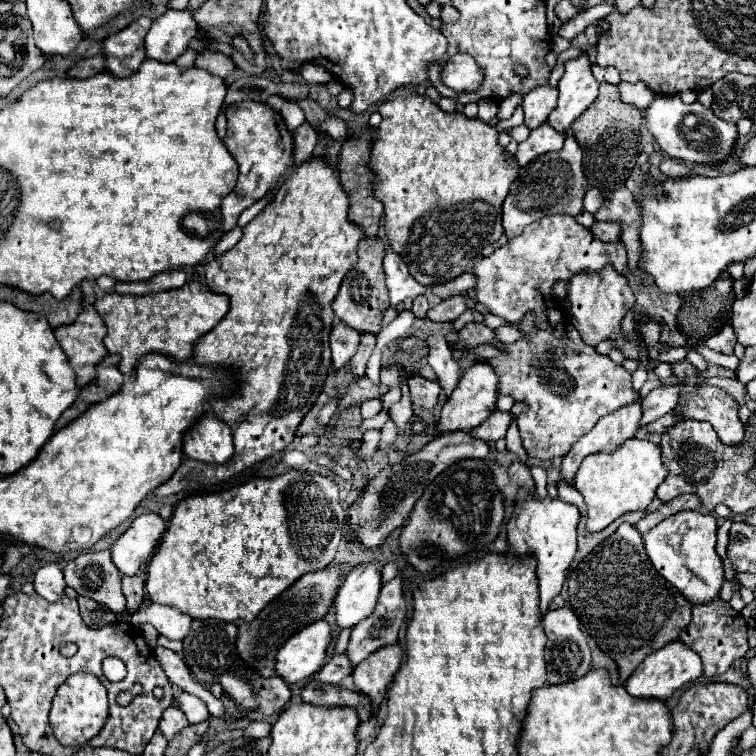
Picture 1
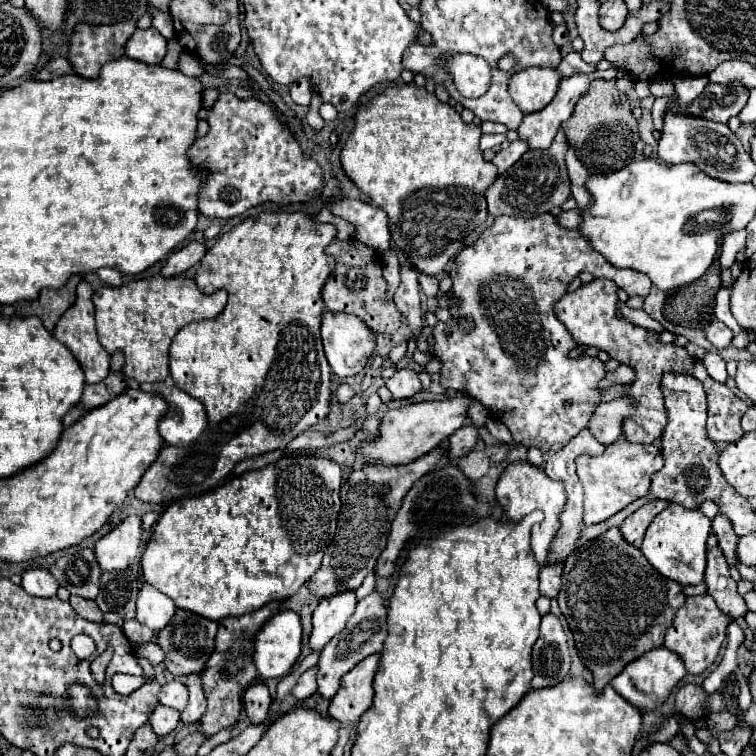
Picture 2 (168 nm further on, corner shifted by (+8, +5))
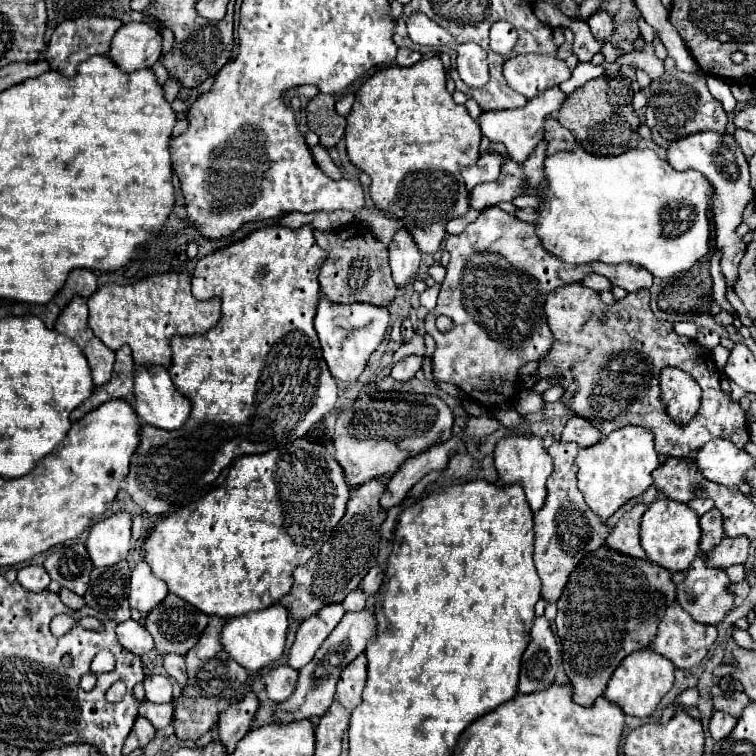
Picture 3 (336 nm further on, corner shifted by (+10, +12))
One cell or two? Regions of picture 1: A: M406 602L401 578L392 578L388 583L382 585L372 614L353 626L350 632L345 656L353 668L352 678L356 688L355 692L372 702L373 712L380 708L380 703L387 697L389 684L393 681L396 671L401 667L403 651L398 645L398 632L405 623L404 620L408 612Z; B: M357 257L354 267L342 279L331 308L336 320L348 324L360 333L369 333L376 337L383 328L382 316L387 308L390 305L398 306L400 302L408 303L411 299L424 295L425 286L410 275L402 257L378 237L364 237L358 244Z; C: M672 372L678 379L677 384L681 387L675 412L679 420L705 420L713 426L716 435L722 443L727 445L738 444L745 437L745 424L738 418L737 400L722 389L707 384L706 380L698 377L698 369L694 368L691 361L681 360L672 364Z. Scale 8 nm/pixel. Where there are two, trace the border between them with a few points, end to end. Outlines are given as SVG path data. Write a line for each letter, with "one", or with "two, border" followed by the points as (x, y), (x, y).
A: two, border (397, 643), (380, 647), (353, 669)
B: two, border (387, 246), (382, 258), (382, 267), (385, 274), (388, 299), (391, 304)
C: one

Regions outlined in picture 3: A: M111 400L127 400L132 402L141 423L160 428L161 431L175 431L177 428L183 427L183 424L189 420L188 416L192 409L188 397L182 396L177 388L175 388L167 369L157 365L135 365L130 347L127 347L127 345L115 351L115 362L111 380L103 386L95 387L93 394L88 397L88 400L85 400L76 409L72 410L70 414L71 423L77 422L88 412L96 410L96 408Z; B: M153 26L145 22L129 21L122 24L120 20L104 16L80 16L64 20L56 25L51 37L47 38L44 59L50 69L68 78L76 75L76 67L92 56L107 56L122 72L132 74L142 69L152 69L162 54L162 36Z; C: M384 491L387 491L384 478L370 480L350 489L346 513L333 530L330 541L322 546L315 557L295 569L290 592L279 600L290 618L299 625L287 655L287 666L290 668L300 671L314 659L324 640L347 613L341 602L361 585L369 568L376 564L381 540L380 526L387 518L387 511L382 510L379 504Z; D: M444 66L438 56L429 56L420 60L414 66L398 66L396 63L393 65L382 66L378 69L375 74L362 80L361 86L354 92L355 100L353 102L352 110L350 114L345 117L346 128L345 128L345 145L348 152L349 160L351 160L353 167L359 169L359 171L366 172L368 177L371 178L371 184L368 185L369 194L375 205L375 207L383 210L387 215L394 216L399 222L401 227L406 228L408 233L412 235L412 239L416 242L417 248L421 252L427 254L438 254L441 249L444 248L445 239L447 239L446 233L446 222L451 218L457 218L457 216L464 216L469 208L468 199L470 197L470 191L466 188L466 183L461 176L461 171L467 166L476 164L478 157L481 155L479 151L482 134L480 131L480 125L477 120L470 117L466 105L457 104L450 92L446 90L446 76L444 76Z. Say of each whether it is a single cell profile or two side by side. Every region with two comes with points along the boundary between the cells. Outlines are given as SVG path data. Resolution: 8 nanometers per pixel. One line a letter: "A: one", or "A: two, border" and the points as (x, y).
A: two, border (137, 365), (134, 369), (132, 401)
B: two, border (123, 24), (113, 34), (107, 54)
C: two, border (340, 603), (328, 603), (298, 624)
D: one

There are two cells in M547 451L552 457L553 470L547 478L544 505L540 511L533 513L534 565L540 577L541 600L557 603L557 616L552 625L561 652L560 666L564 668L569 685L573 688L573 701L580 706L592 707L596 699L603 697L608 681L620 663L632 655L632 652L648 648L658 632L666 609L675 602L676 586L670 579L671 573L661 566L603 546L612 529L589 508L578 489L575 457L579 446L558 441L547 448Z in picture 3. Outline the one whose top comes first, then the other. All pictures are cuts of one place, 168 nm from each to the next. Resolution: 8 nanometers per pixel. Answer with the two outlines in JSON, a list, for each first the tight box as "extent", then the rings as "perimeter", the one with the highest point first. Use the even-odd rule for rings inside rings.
[{"extent":[533,441,612,603],"perimeter":[[[558,441],[547,448],[547,451],[552,457],[553,470],[547,478],[544,505],[540,511],[533,513],[535,531],[533,559],[541,582],[541,600],[546,603],[558,603],[573,569],[584,561],[585,556],[597,552],[612,533],[612,529],[589,508],[578,489],[575,457],[579,452],[579,446]]]},{"extent":[552,545,676,707],"perimeter":[[[603,545],[597,549],[597,552],[585,556],[584,561],[581,561],[580,565],[577,565],[577,568],[573,569],[571,576],[569,576],[568,583],[565,585],[562,596],[558,599],[557,616],[552,625],[554,627],[555,636],[558,637],[561,652],[560,666],[564,668],[564,672],[566,672],[566,676],[568,676],[568,680],[570,681],[569,685],[573,688],[573,701],[576,702],[576,704],[584,707],[592,707],[594,703],[596,703],[596,699],[603,697],[608,681],[610,681],[616,668],[619,668],[620,663],[623,663],[623,660],[627,659],[627,656],[632,655],[632,652],[648,648],[652,638],[654,638],[658,632],[660,621],[662,621],[666,609],[670,604],[675,602],[676,586],[670,579],[670,575],[671,573],[661,566],[655,565],[654,563],[647,563],[647,561],[644,560],[637,560],[621,552],[614,552],[614,550],[608,549]]]}]

